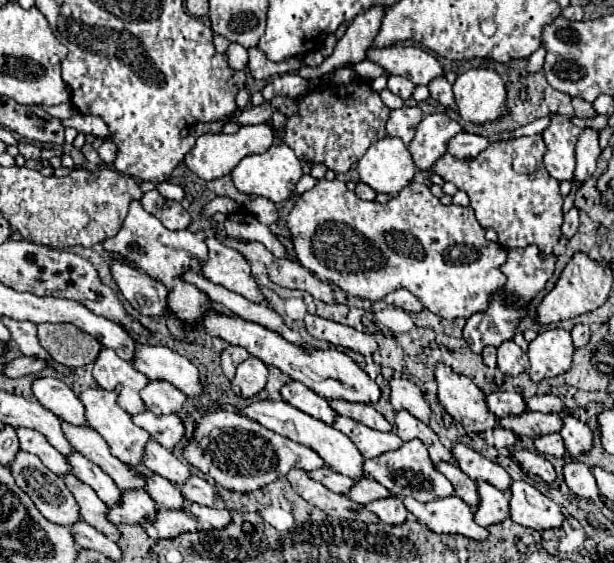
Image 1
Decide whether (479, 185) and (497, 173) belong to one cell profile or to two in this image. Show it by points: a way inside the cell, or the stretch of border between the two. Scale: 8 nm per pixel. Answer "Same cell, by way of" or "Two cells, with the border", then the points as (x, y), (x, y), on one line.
Same cell, by way of (487, 177)

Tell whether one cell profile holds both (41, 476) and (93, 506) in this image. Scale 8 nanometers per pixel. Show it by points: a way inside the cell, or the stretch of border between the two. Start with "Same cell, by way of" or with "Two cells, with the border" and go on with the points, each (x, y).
Two cells, with the border (61, 476), (68, 490), (76, 499), (80, 519)

